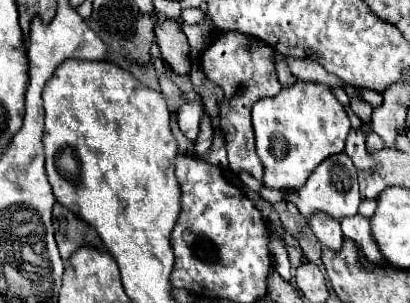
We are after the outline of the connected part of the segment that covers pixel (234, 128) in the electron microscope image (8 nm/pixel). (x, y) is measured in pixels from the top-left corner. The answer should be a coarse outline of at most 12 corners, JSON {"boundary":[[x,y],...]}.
{"boundary":[[227,31],[201,65],[225,99],[229,169],[263,179],[251,107],[281,85],[273,49]]}

